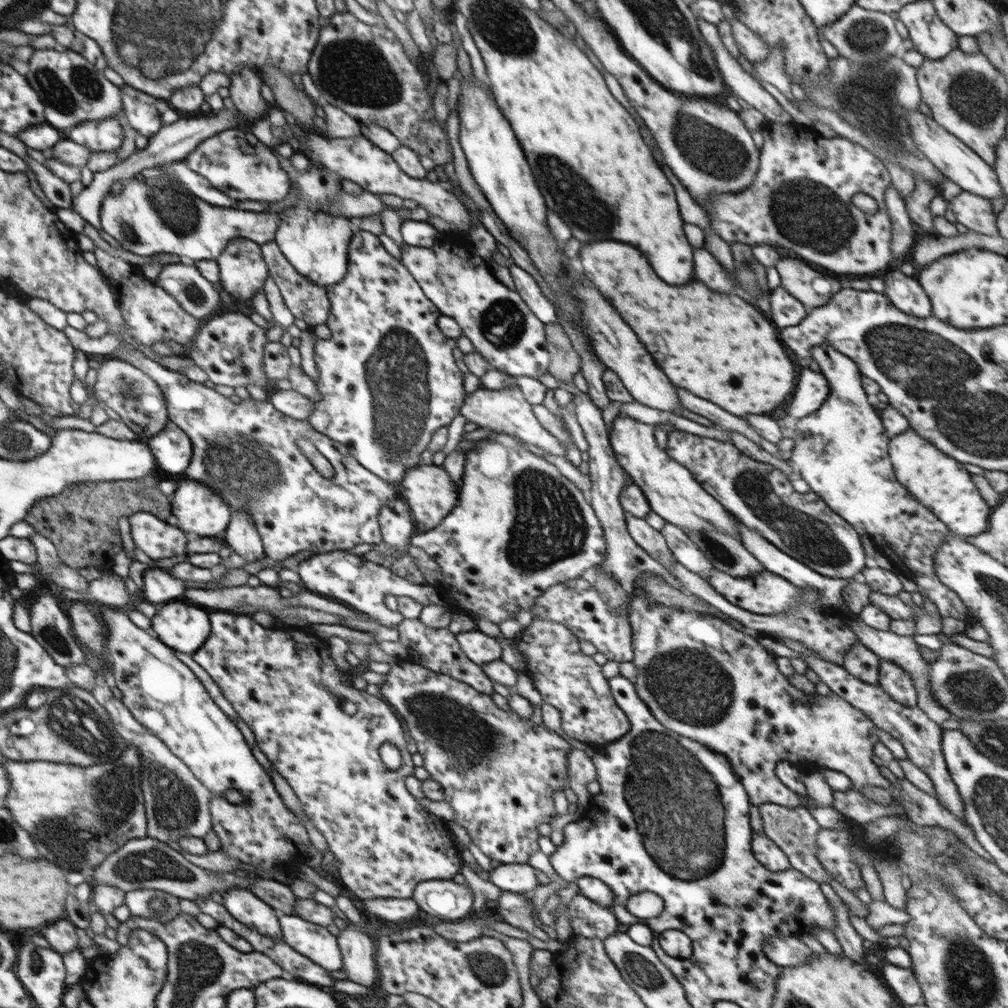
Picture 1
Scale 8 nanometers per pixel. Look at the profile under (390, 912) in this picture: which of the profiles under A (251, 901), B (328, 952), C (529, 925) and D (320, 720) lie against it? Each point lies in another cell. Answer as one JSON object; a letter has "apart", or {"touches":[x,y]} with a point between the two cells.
{"A":"apart","B":"apart","C":"apart","D":{"touches":[386,897]}}

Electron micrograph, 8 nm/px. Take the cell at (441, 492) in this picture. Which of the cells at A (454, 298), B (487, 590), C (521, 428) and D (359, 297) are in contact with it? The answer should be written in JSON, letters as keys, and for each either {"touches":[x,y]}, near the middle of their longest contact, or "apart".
{"A":"apart","B":{"touches":[444,516]},"C":"apart","D":{"touches":[406,472]}}

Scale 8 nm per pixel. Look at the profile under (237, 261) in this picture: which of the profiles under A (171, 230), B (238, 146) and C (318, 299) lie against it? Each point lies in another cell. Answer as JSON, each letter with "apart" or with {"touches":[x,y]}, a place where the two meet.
{"A":{"touches":[237,237]},"B":"apart","C":{"touches":[263,260]}}

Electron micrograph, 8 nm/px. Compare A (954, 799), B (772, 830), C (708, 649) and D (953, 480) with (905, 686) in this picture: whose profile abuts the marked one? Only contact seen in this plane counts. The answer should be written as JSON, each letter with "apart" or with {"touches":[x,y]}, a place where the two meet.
{"A":{"touches":[893,698]},"B":"apart","C":"apart","D":"apart"}

